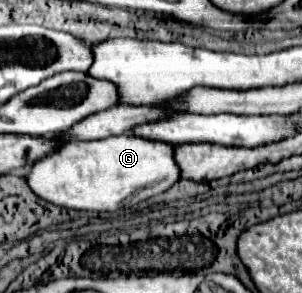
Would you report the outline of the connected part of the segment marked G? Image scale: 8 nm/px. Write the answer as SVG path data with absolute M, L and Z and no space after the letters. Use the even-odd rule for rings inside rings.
M122 134L104 140L70 142L58 152L38 160L26 174L26 180L30 182L34 194L62 208L96 212L132 208L142 200L166 192L180 178L180 170L174 162L176 146L148 140L150 138L138 138L136 134ZM94 176L104 178L94 182Z

